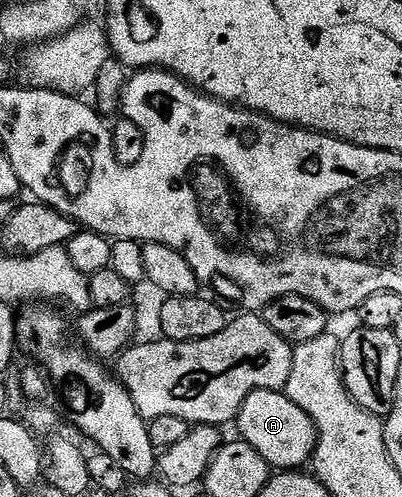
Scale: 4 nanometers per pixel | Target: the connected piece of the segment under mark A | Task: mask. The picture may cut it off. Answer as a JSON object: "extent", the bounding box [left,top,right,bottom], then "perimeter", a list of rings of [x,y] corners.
{"extent":[237,390,319,472],"perimeter":[[[258,390],[245,396],[245,404],[239,409],[237,427],[242,441],[253,448],[253,452],[261,452],[261,456],[272,468],[279,472],[295,472],[312,461],[315,456],[315,445],[319,437],[315,431],[313,420],[289,400],[281,390]]]}

